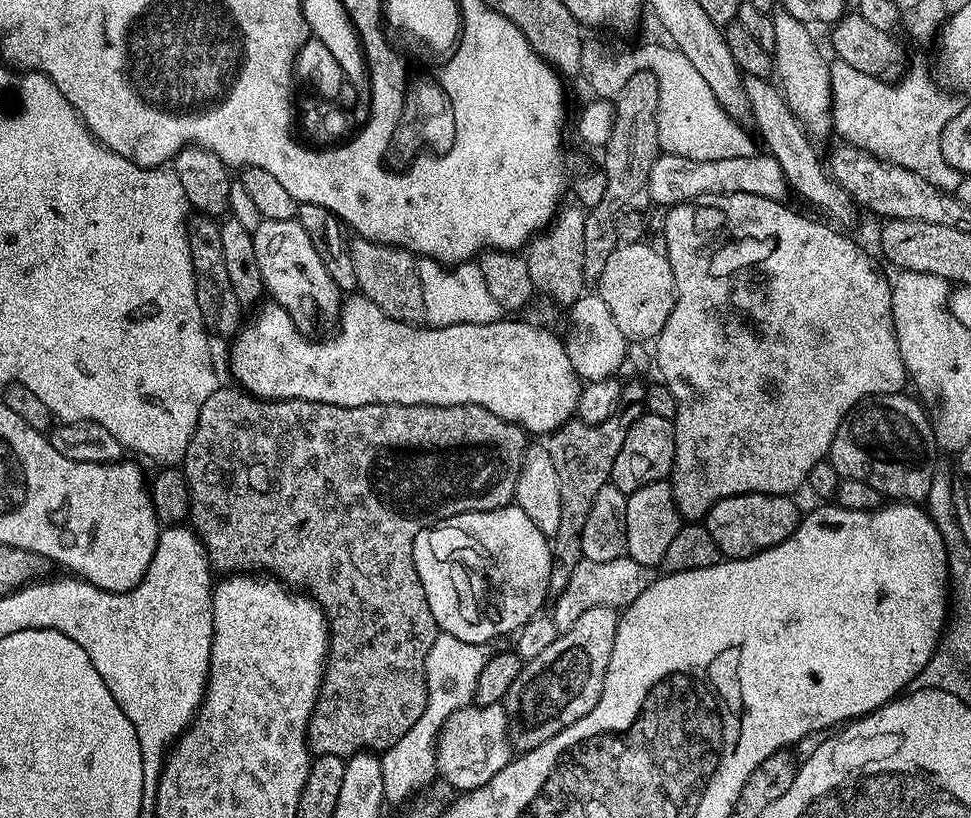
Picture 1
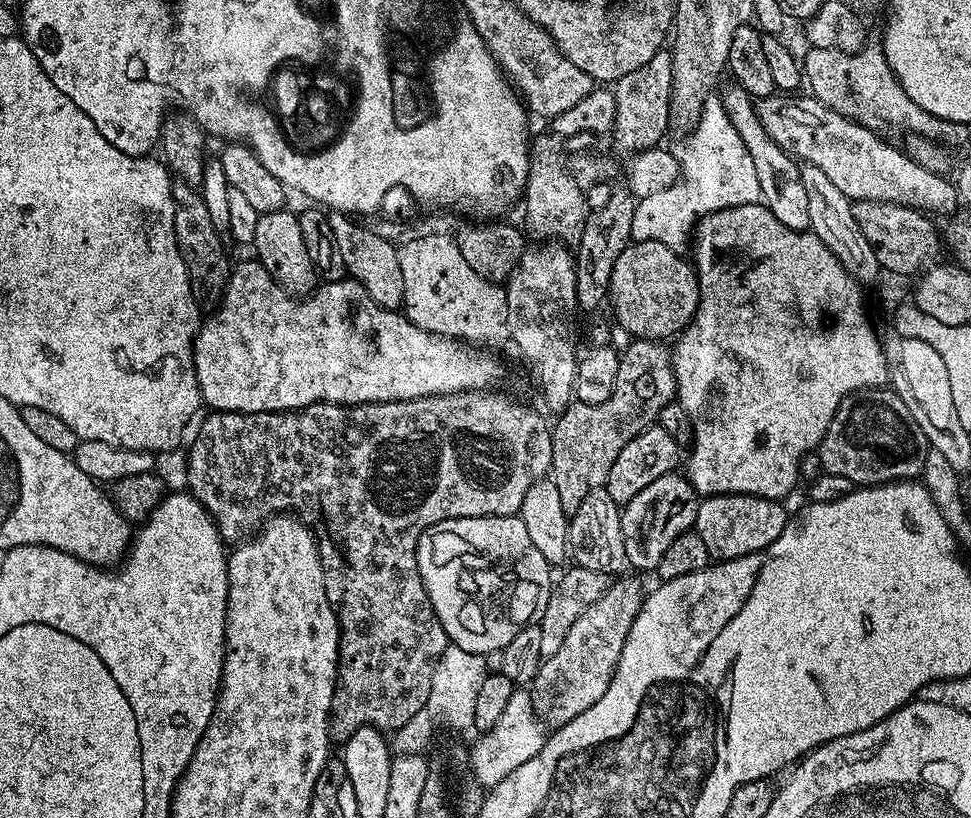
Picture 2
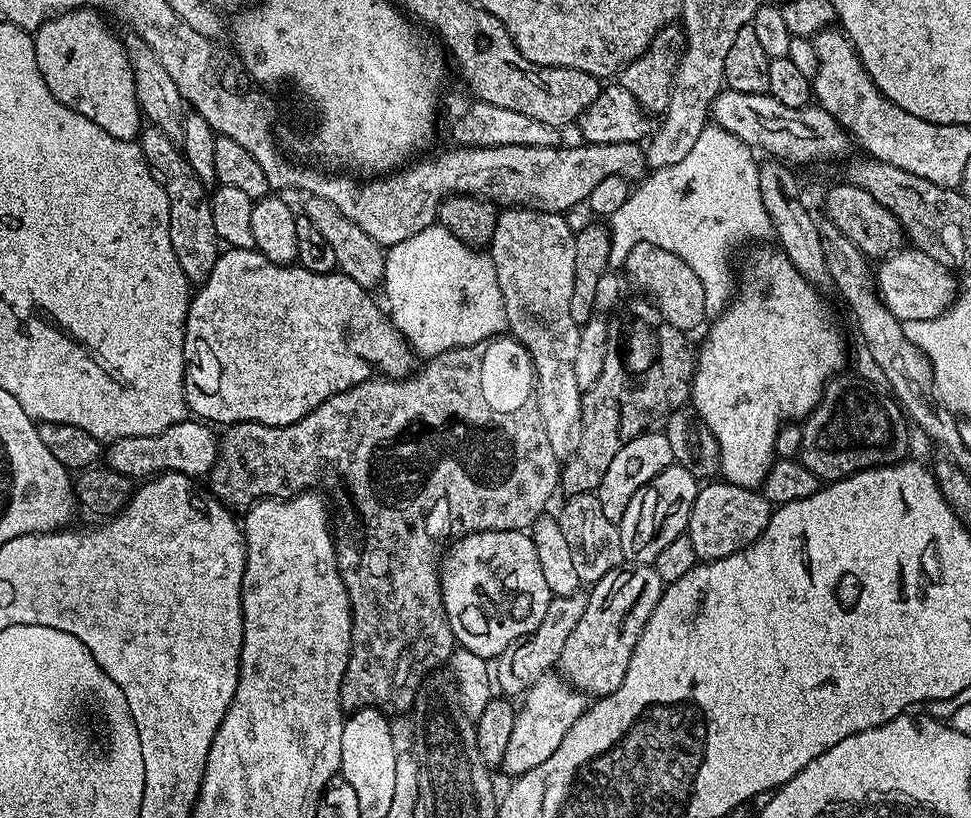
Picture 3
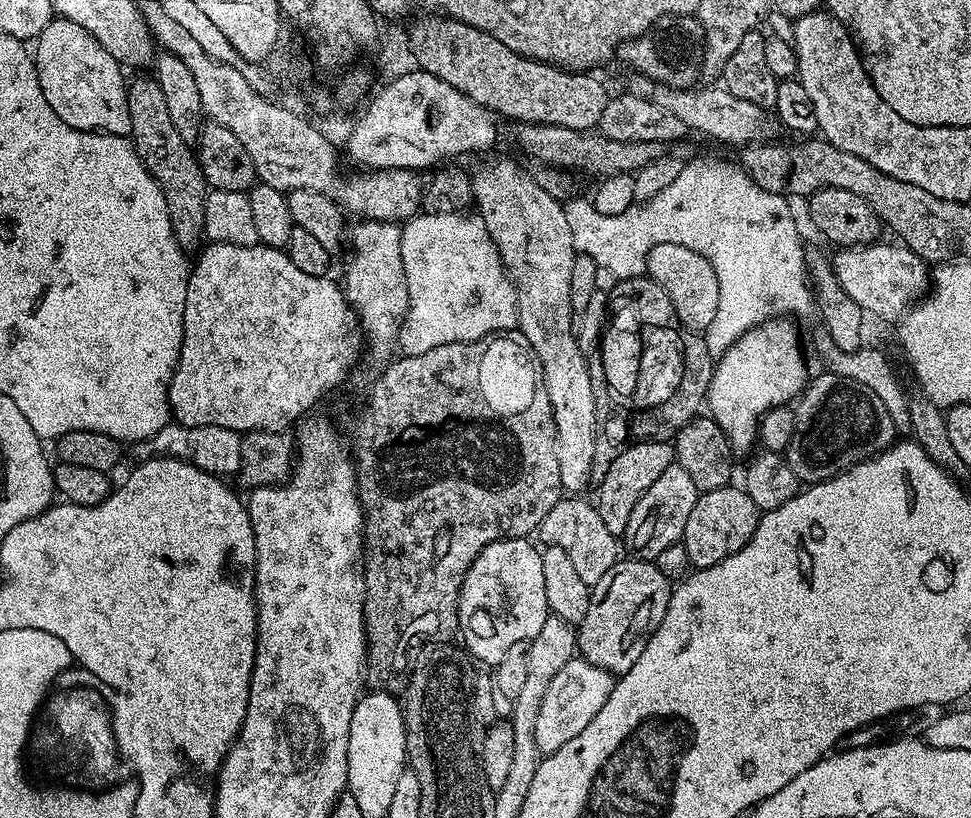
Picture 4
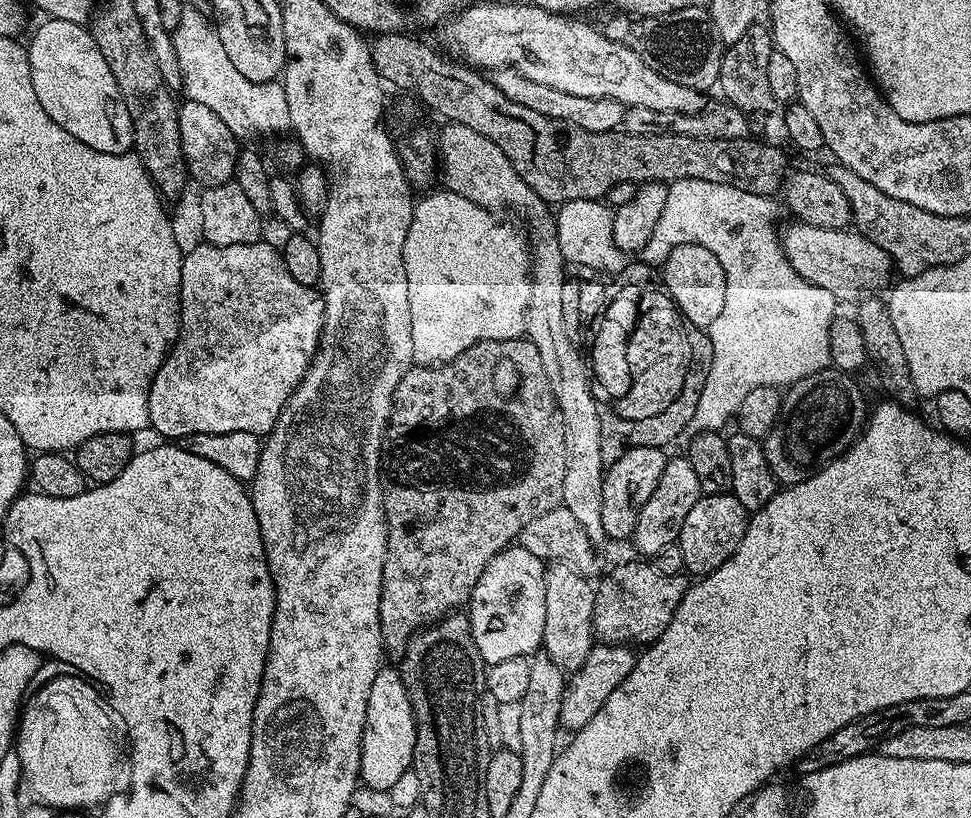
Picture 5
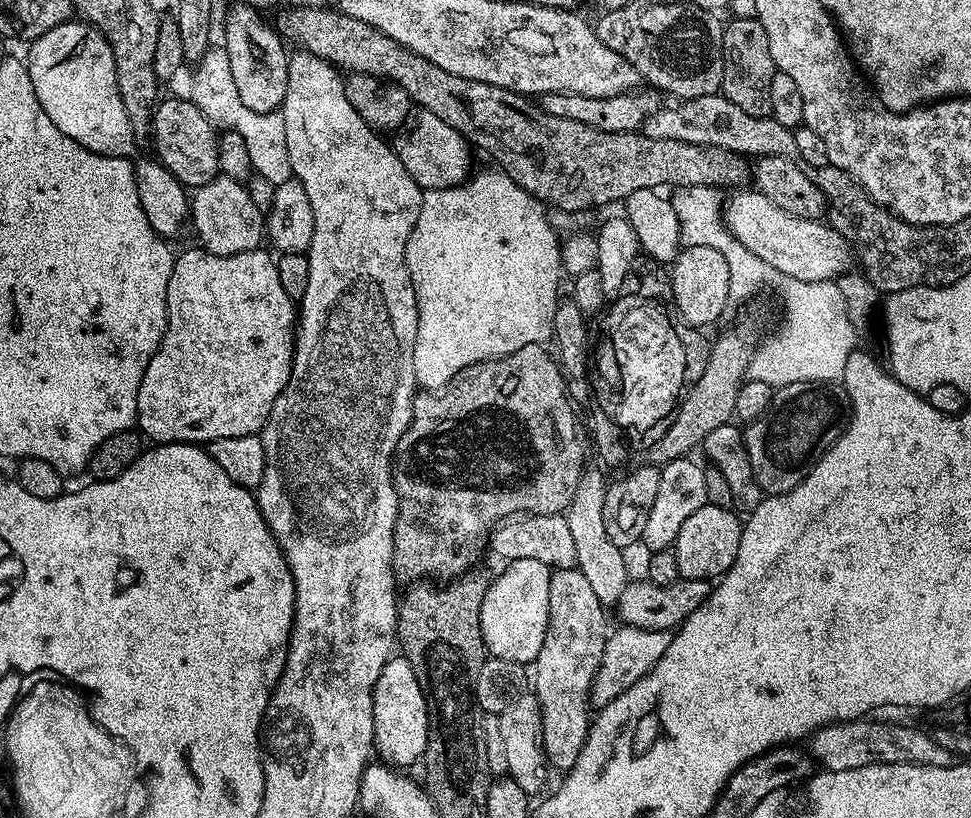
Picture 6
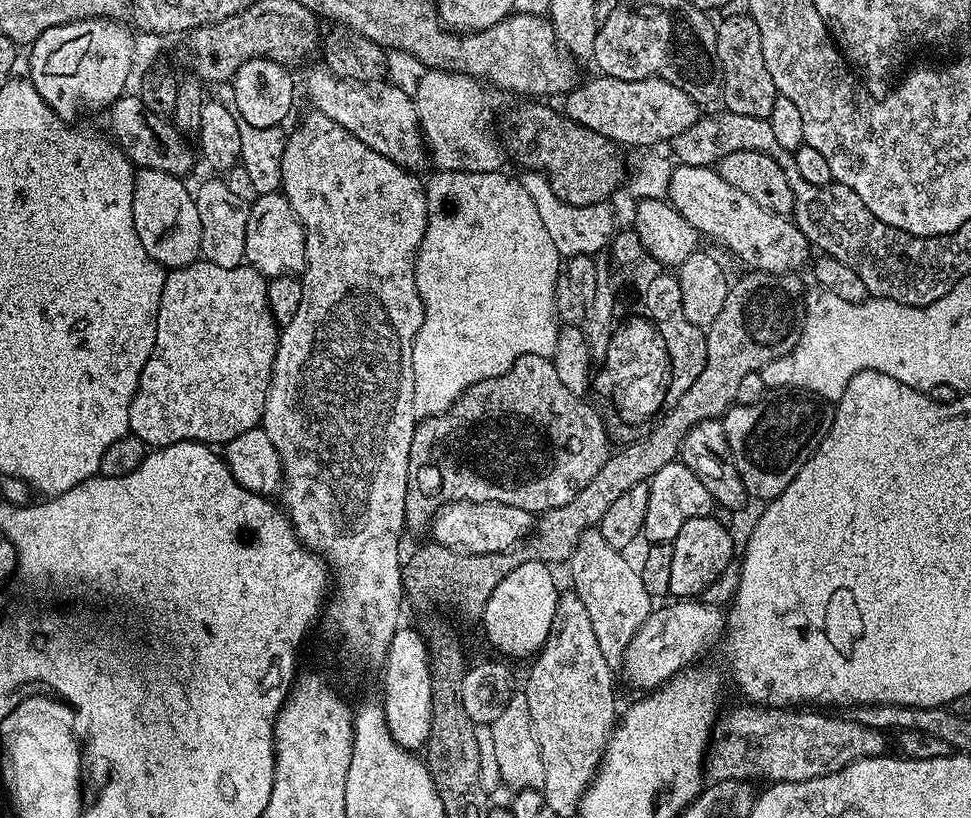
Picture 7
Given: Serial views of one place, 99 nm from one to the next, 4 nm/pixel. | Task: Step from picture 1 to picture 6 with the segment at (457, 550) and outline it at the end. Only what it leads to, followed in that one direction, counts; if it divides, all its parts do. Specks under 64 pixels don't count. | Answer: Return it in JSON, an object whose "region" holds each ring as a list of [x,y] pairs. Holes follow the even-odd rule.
{"region":[[[534,558],[514,560],[505,563],[503,567],[504,573],[489,583],[482,598],[480,625],[484,646],[489,657],[528,666],[538,658],[538,650],[542,650],[542,642],[546,638],[546,626],[550,614],[550,578],[553,569],[542,562],[534,562]]]}

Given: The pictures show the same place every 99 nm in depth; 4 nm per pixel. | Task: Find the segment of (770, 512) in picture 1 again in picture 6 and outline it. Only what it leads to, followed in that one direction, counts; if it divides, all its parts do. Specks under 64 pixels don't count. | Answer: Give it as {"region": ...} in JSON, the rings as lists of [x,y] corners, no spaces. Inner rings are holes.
{"region":[[[706,503],[694,510],[694,514],[686,518],[682,530],[678,530],[678,538],[674,545],[681,577],[686,580],[712,582],[728,572],[732,563],[736,561],[741,527],[741,517],[732,508]]]}

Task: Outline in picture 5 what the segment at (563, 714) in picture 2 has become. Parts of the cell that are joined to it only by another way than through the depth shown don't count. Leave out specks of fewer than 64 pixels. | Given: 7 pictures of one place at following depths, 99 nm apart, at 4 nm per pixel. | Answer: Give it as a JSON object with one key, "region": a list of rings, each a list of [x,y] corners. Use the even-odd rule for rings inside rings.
{"region":[[[650,562],[640,563],[644,564],[620,564],[600,585],[595,585],[592,630],[597,641],[647,646],[660,637],[666,626],[670,626],[674,610],[678,610],[690,586],[689,577],[684,574],[658,574],[658,570]]]}

